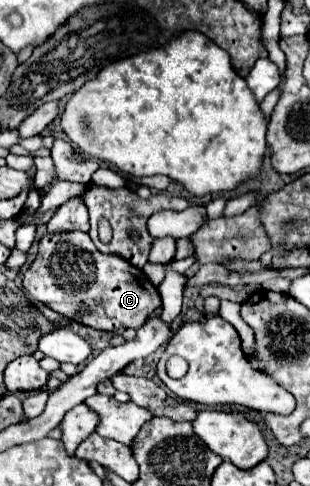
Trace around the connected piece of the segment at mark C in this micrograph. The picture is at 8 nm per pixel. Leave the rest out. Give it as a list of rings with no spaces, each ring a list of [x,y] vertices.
[[[84,232],[46,234],[38,244],[40,250],[34,264],[24,274],[24,288],[48,308],[90,328],[106,332],[124,328],[138,330],[162,304],[156,286],[142,270],[132,268],[126,260],[98,250],[88,252],[88,244],[92,244],[92,240]]]

